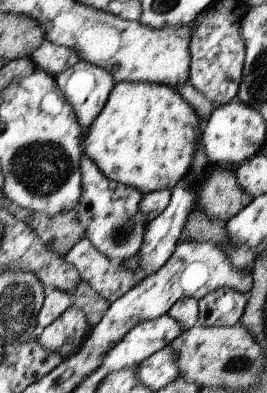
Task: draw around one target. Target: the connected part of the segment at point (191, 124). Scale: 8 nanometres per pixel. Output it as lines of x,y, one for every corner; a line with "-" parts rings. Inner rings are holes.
118,82
114,87
113,92
109,95
109,99
105,104
103,111
96,121
94,121
93,125
89,127
89,130
85,135
84,155
88,156
89,159
105,173
105,176
108,177
108,179
129,187
134,187
144,194
150,194
151,192
164,189
172,190
187,175
190,170
190,165
193,163
197,141
200,140
200,136
197,135
198,129
200,129
200,119
195,112
195,109
171,86
147,82

